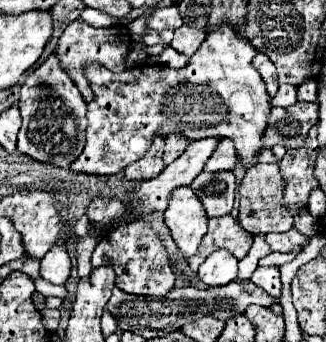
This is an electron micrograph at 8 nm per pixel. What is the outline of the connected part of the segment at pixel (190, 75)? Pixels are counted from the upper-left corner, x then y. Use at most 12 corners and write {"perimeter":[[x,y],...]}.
{"perimeter":[[220,25],[182,69],[88,65],[86,147],[114,175],[156,135],[228,137],[256,165],[272,107]]}

